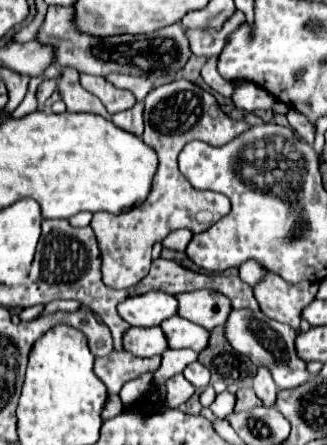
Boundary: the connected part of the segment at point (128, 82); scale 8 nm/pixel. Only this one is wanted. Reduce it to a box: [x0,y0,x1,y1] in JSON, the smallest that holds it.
[107,73,152,101]

